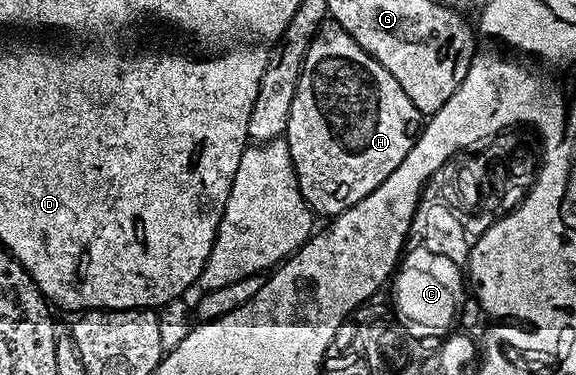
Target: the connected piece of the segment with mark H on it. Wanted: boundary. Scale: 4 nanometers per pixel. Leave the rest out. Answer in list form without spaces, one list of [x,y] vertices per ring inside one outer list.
[[[330,19],[324,21],[305,55],[305,63],[301,67],[301,75],[297,83],[297,95],[293,95],[293,103],[289,107],[289,123],[285,134],[297,187],[308,207],[316,214],[324,213],[324,218],[334,219],[349,207],[356,205],[361,199],[365,199],[365,195],[369,195],[377,187],[381,187],[381,183],[385,183],[385,179],[389,179],[389,175],[393,175],[393,171],[397,171],[397,167],[401,167],[401,159],[405,159],[405,155],[409,155],[420,132],[421,114],[417,111],[417,107],[413,107],[413,99],[409,99],[409,95],[405,95],[405,91],[401,91],[401,83],[397,83],[397,79],[393,79],[393,75],[389,75],[389,71],[385,71],[385,67],[381,67],[381,63],[377,63],[377,59],[373,59],[366,53],[338,23]]]

